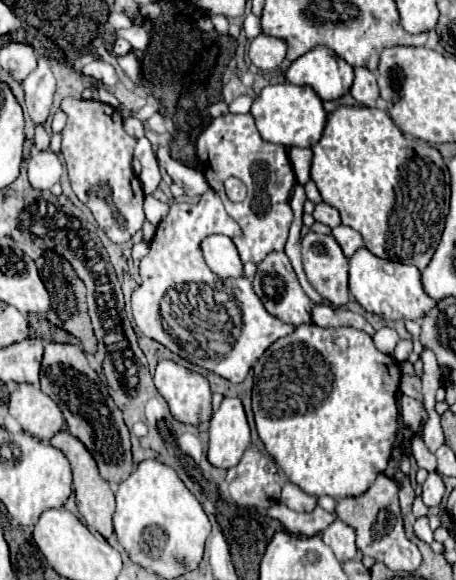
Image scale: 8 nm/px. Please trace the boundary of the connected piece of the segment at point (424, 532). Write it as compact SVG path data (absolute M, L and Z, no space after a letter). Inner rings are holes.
M422 516L422 518L416 520L416 524L414 524L414 534L416 534L420 540L428 542L428 544L434 540L434 532L432 532L432 528L430 528L430 524L428 524L428 516Z

